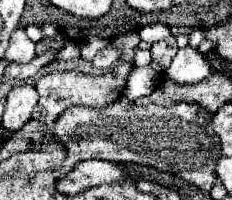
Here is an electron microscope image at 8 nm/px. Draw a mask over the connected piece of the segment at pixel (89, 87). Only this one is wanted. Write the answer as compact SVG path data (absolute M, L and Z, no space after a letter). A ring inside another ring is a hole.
M117 62L111 70L107 70L105 74L99 76L91 76L91 74L81 74L81 72L51 72L45 74L43 78L37 80L37 92L41 96L33 118L39 120L43 126L51 128L53 122L71 106L87 106L87 108L101 108L107 106L111 102L115 102L123 88L125 88L125 78L131 72L131 62Z

